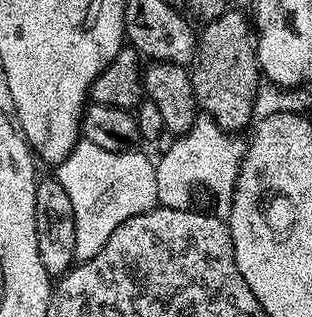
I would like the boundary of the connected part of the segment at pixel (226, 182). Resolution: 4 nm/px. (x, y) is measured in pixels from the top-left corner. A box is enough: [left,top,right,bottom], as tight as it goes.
[156,118,246,214]

